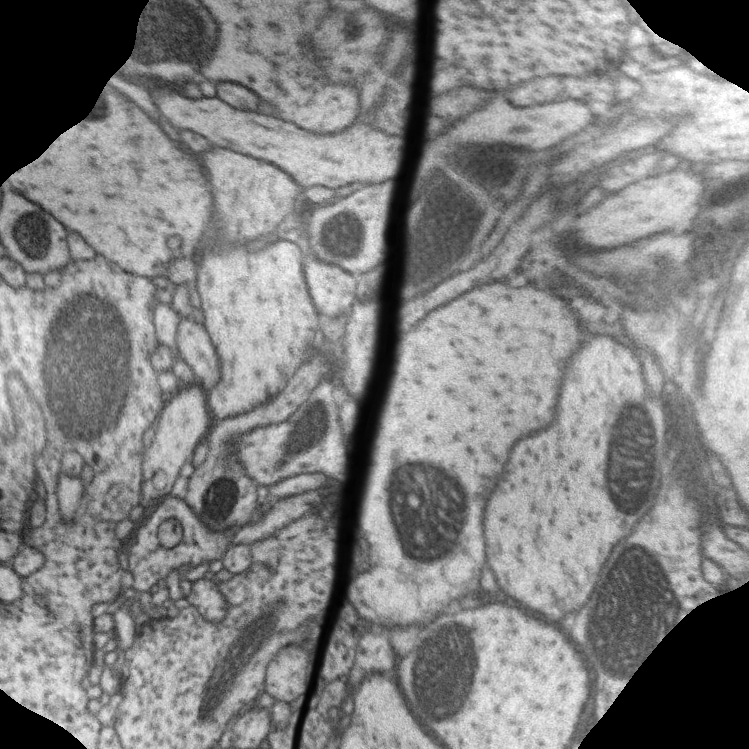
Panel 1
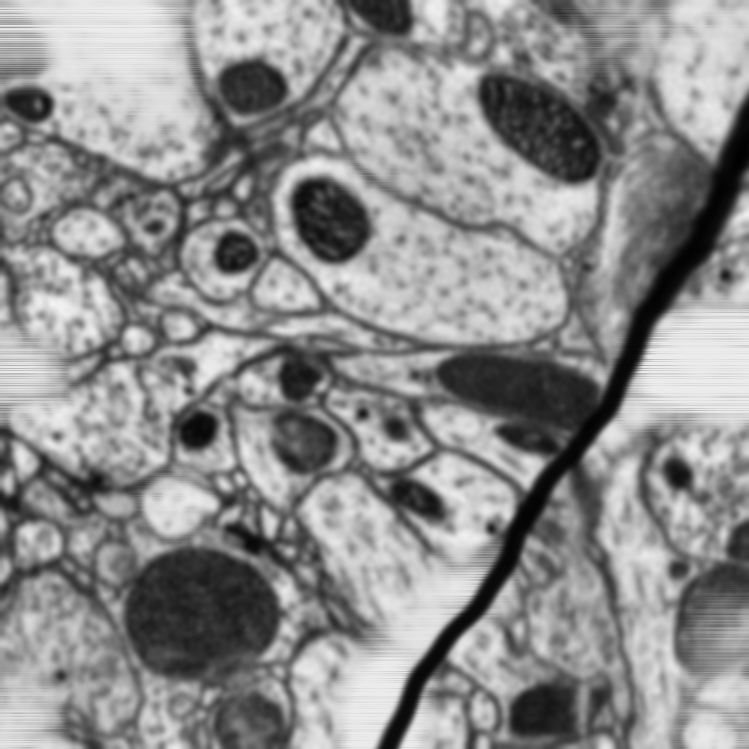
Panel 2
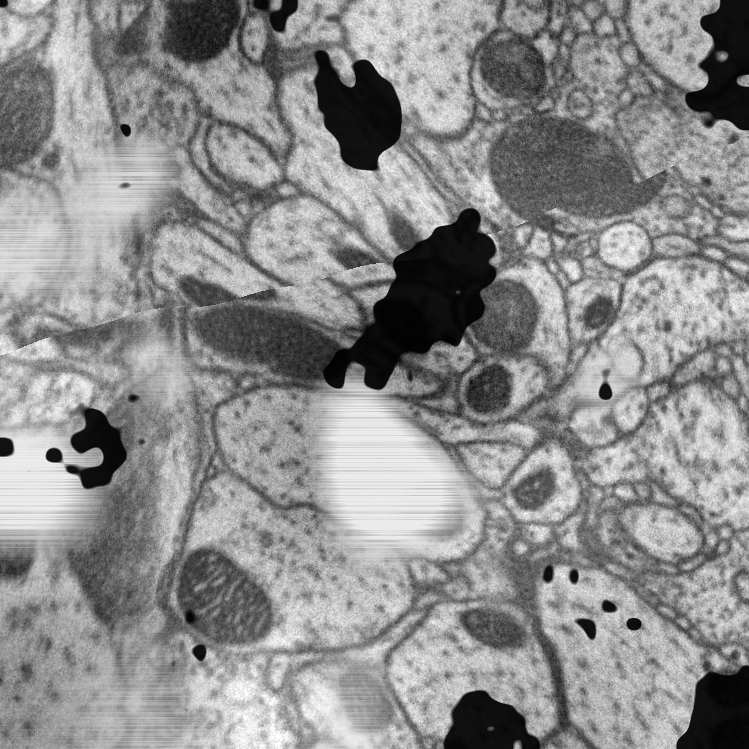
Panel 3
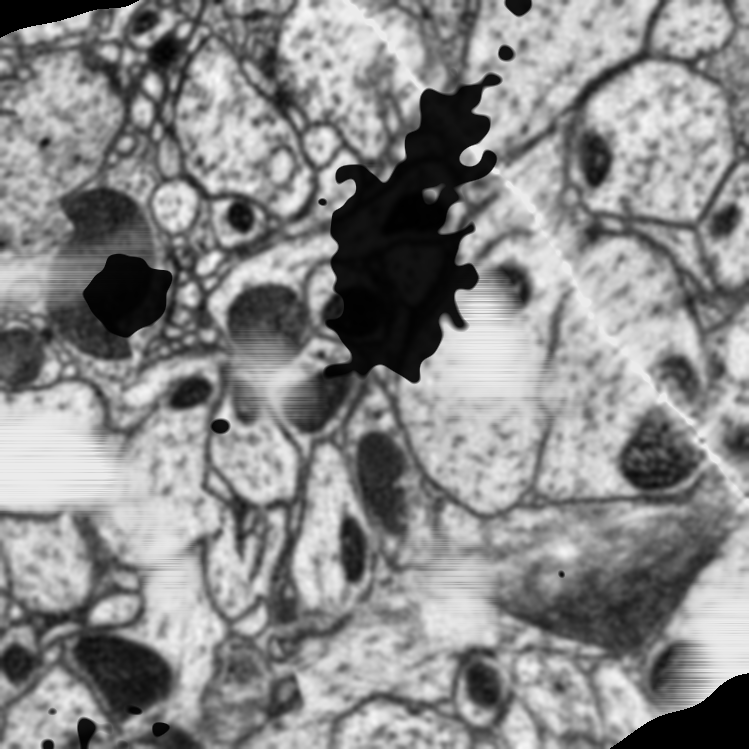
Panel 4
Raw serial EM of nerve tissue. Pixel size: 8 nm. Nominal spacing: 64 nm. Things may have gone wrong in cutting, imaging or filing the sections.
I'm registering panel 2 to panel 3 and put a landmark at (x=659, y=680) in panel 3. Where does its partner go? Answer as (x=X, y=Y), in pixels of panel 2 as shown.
(x=105, y=98)

